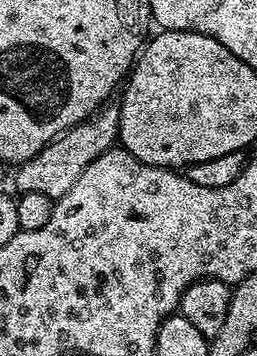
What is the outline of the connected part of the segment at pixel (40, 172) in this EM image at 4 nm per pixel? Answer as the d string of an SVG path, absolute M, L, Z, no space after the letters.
M105 105L92 114L91 119L84 120L77 127L70 127L57 139L52 139L30 161L19 164L16 171L16 187L20 193L46 193L52 200L62 198L78 177L82 177L82 169L90 165L90 161L98 161L102 153L117 146L120 133L120 108L116 105Z

